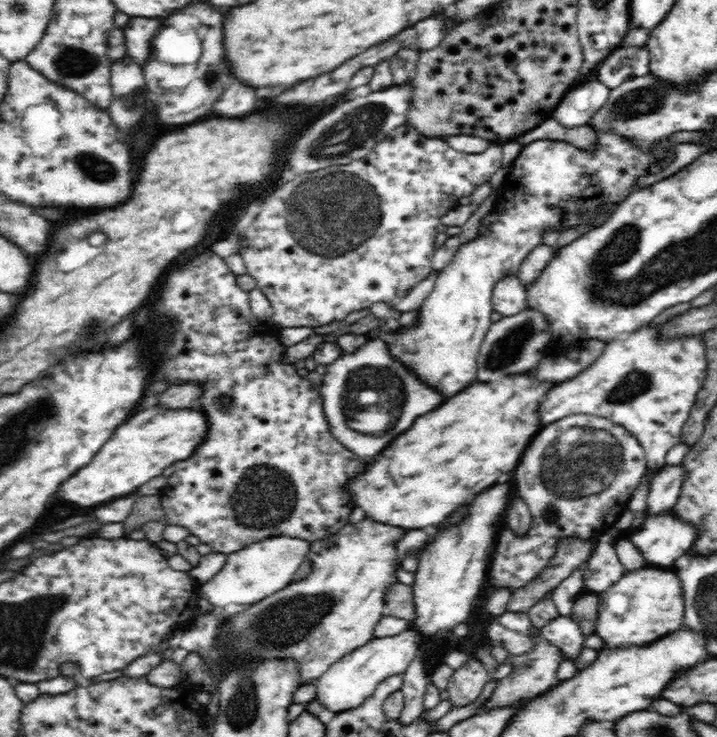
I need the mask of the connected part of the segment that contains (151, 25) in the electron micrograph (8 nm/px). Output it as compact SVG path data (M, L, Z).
M130 17L130 22L124 25L124 36L128 56L138 58L138 62L144 62L148 56L148 46L152 40L152 34L156 32L158 18L136 18Z

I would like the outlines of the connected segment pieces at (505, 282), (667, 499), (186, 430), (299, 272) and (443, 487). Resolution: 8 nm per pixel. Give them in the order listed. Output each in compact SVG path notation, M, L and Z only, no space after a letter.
M506 272L494 283L491 303L503 317L522 312L525 306L525 285L515 272Z
M681 464L664 466L651 480L651 487L646 500L646 514L670 512L681 493L681 481L685 470Z
M154 406L150 410L138 412L134 418L130 418L128 424L122 424L116 430L116 434L104 444L104 450L100 450L100 454L88 466L80 468L60 486L55 496L70 507L76 504L77 507L91 510L126 494L132 497L142 484L160 476L167 466L187 459L192 454L193 447L205 438L205 433L205 417L191 408L164 410L160 406Z
M403 125L384 137L374 147L372 153L365 158L344 164L344 166L335 165L332 168L322 169L320 172L296 176L292 182L288 182L288 184L280 186L280 190L272 192L268 196L268 202L264 202L262 212L256 214L251 226L248 226L246 230L248 248L240 256L246 265L246 273L254 278L256 288L268 297L268 301L273 306L273 317L271 318L273 324L285 329L324 326L334 320L344 321L350 312L363 308L370 309L370 306L376 302L385 302L389 305L394 298L402 296L406 290L412 289L413 286L424 280L433 270L431 258L436 250L434 242L436 242L438 234L436 227L440 223L440 217L458 204L458 198L470 197L476 186L489 182L490 176L502 167L502 152L502 144L493 143L480 154L464 154L454 150L444 138L432 138L423 135L414 126Z
M524 374L504 376L488 384L474 382L468 386L468 390L456 394L456 398L450 398L436 410L420 416L410 430L390 442L390 446L368 466L366 472L350 480L346 490L352 496L352 504L376 522L406 530L436 526L444 522L454 510L458 510L458 506L472 502L474 496L492 486L498 476L516 468L522 452L534 438L536 430L540 430L536 406L540 406L540 398L544 398L550 386L550 382L546 384L530 380Z

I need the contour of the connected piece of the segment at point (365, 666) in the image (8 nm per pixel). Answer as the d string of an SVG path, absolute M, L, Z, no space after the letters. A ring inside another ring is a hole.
M405 629L397 636L387 638L374 637L368 644L356 648L332 664L320 678L316 679L315 699L335 714L357 708L369 696L372 696L377 684L380 684L382 680L394 674L402 675L416 658L417 649L418 637L413 630Z

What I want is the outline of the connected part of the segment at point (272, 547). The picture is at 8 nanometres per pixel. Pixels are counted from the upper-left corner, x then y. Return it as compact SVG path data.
M268 537L227 554L222 570L200 586L202 596L214 607L228 611L233 607L254 605L279 593L294 581L299 566L308 558L310 541L292 537Z

